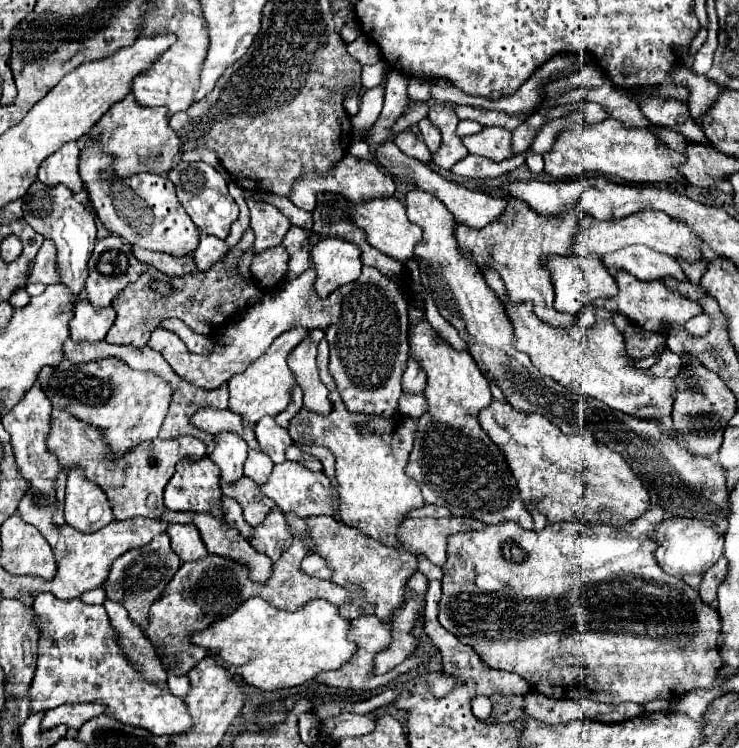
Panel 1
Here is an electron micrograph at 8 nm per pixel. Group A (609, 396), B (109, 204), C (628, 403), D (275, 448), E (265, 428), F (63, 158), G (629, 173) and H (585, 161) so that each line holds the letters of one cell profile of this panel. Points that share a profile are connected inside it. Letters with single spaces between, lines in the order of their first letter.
A C
B
D E
F
G H

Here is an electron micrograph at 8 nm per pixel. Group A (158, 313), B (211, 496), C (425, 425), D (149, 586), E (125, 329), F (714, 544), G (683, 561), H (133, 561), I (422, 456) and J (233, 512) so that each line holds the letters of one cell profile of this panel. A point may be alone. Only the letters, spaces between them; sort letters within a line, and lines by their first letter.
A E
B
C I
D H
F G
J

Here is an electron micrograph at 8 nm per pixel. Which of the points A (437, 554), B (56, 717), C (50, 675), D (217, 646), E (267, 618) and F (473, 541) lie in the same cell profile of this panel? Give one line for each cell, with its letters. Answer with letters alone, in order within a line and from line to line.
A
B
C
D E
F

